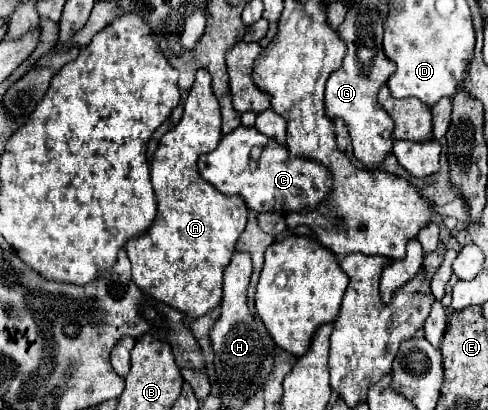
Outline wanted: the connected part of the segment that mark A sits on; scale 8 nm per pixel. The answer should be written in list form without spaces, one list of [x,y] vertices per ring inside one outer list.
[[[206,70],[196,72],[196,82],[184,100],[182,120],[162,136],[150,166],[158,208],[156,218],[150,232],[126,242],[134,284],[152,298],[184,312],[186,322],[204,316],[220,304],[222,274],[248,218],[248,208],[240,196],[224,196],[198,174],[198,156],[214,150],[222,138],[220,104],[210,82],[212,78]]]

